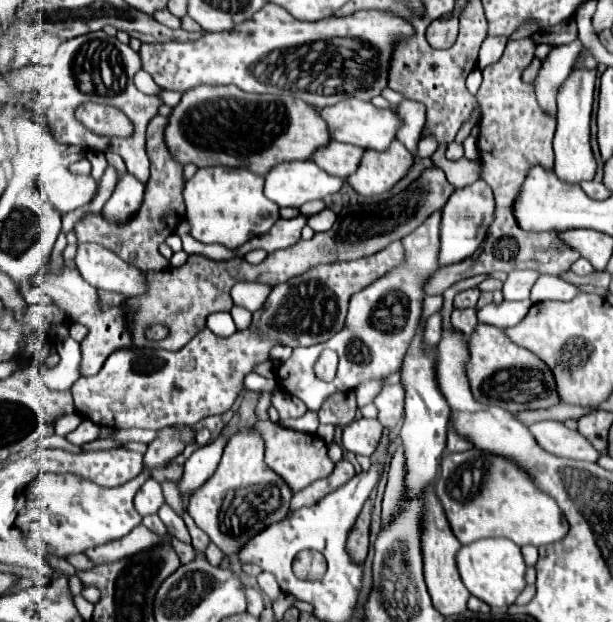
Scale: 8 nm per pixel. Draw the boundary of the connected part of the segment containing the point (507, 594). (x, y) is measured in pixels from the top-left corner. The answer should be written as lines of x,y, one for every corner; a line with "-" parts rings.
486,538
472,544
466,544
456,554
456,566
464,586
472,596
484,600
488,606
510,606
524,590
524,572
526,564
520,552
520,546
506,538

